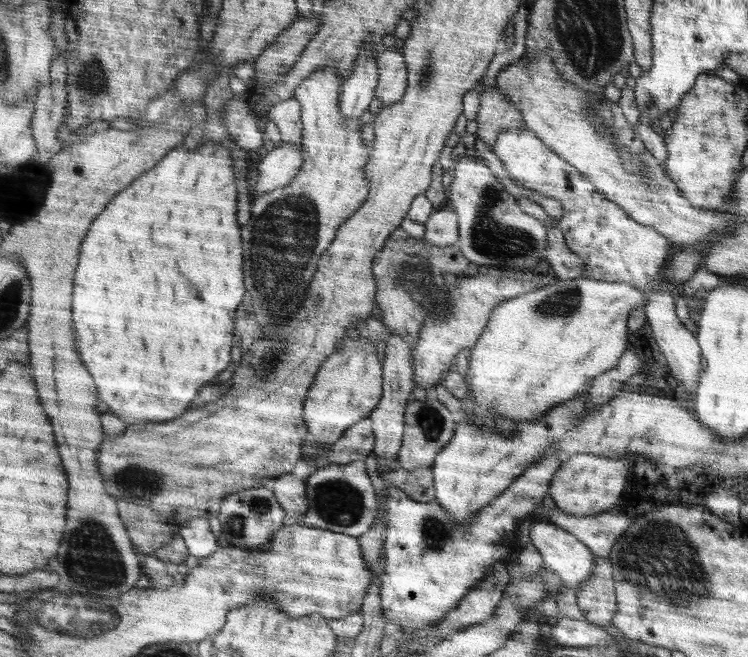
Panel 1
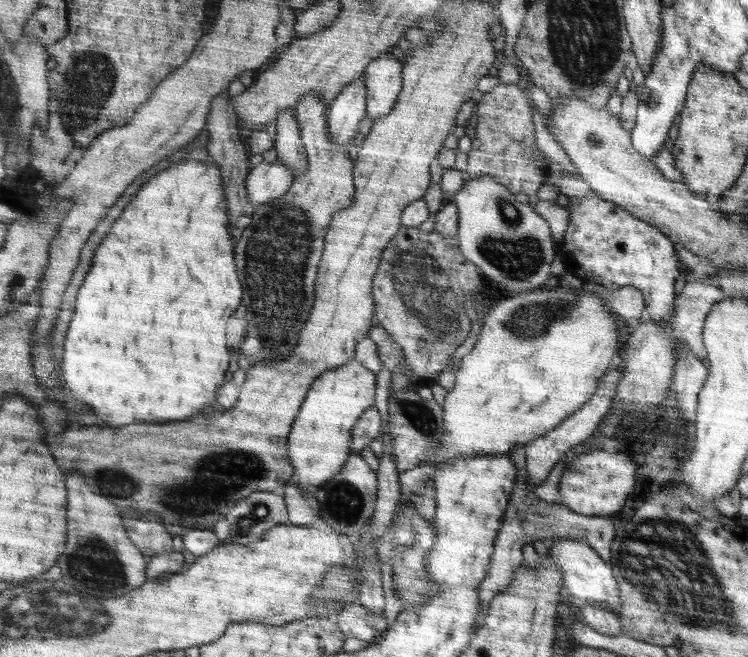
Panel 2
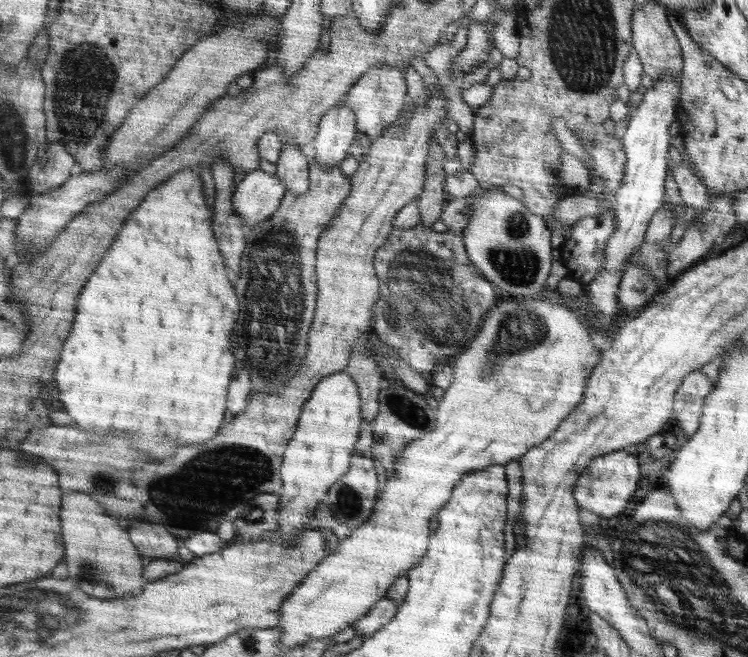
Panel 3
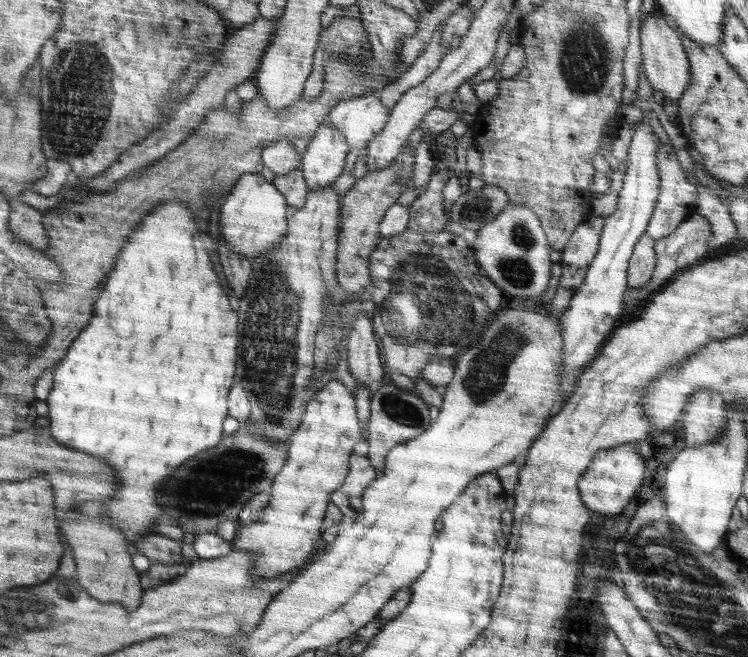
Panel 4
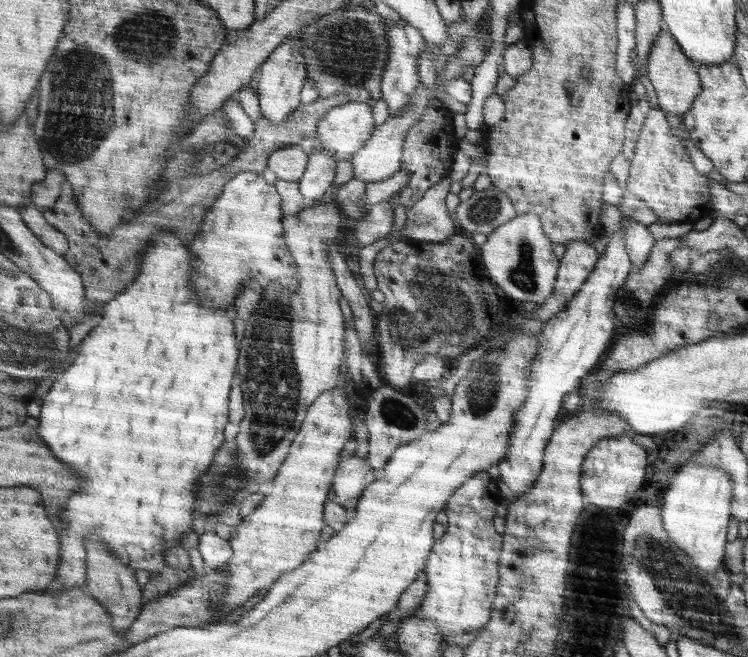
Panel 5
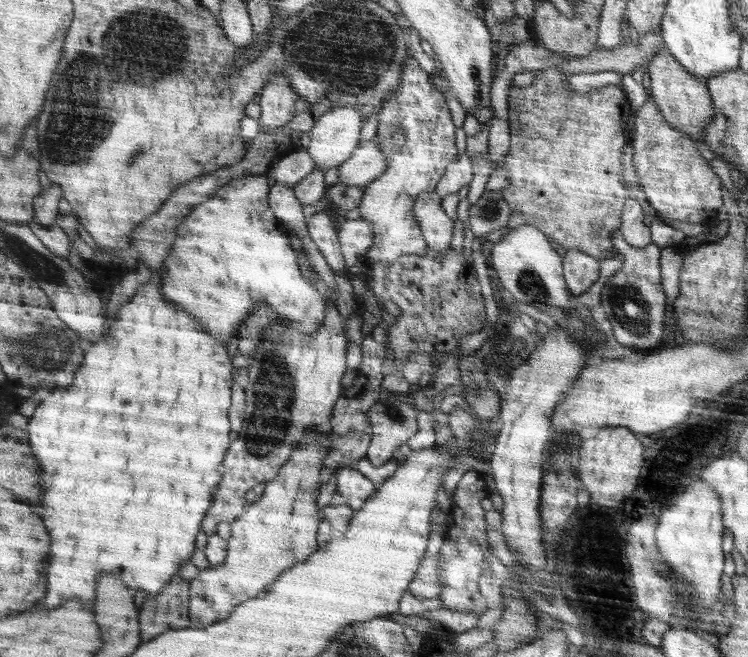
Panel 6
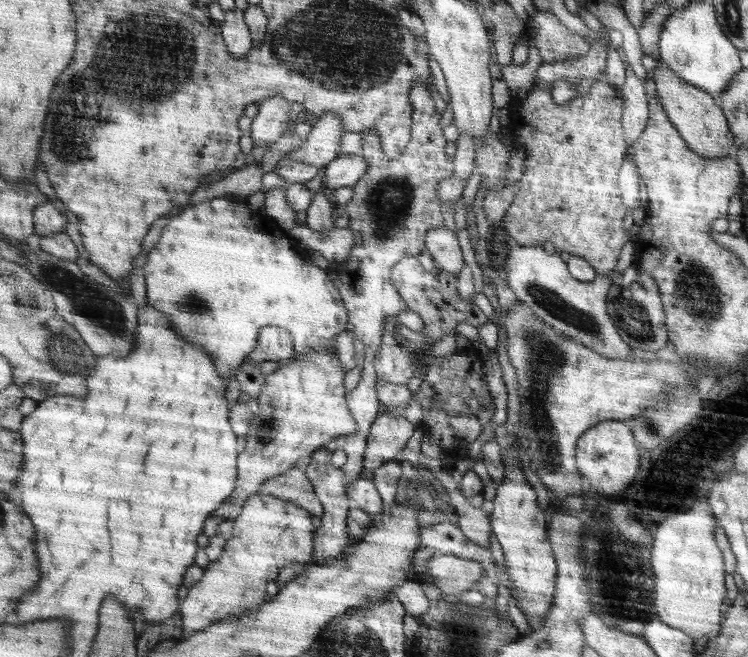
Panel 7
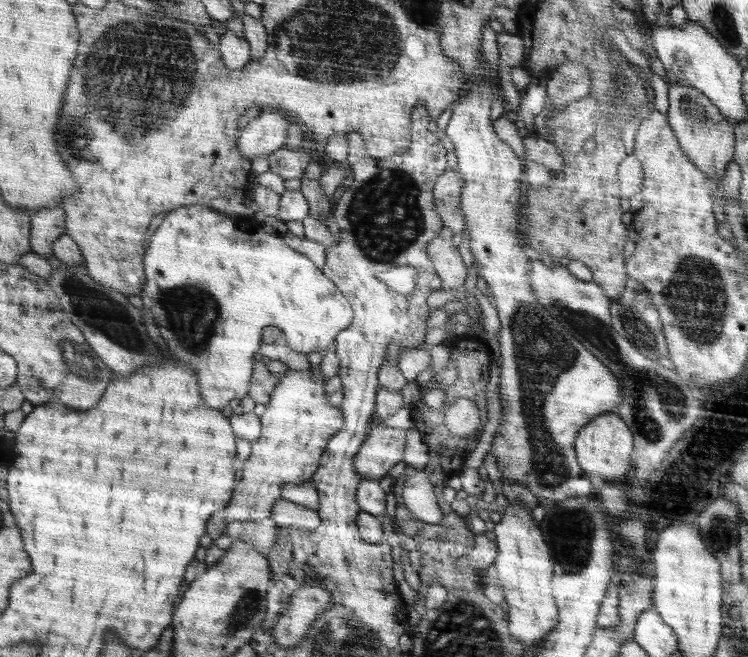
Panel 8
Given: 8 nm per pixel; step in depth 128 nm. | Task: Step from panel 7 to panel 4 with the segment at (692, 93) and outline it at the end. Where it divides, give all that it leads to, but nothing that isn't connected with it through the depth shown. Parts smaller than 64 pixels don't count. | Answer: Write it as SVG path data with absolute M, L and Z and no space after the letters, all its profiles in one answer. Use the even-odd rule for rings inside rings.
M654 11L643 18L639 28L639 37L644 73L652 89L662 92L664 98L678 100L692 82L690 56L687 54L687 48L683 46L683 39L679 32L664 16Z

